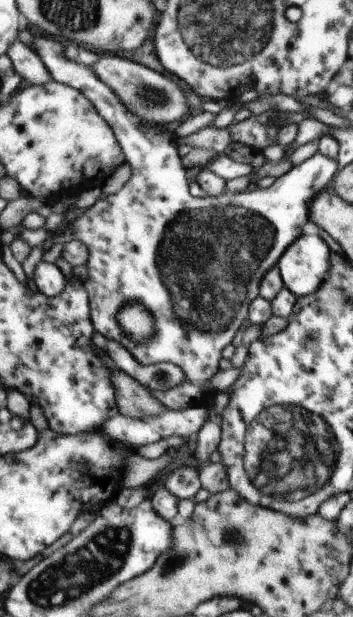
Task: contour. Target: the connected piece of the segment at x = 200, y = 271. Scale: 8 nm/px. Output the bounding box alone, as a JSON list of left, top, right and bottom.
[17,36,337,365]

